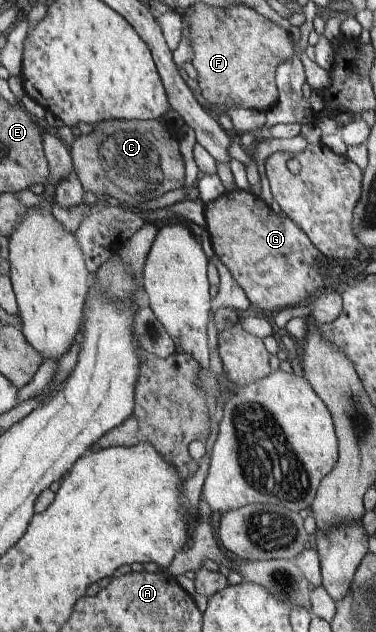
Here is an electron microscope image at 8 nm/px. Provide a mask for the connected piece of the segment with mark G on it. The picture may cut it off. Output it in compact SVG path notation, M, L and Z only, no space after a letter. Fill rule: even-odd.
M231 190L214 202L204 204L204 212L216 255L229 267L253 306L279 311L303 305L315 292L327 288L325 282L327 275L332 273L332 263L317 245L313 246L308 233L300 225L283 211L273 212L253 192ZM321 261L326 270L319 265Z

